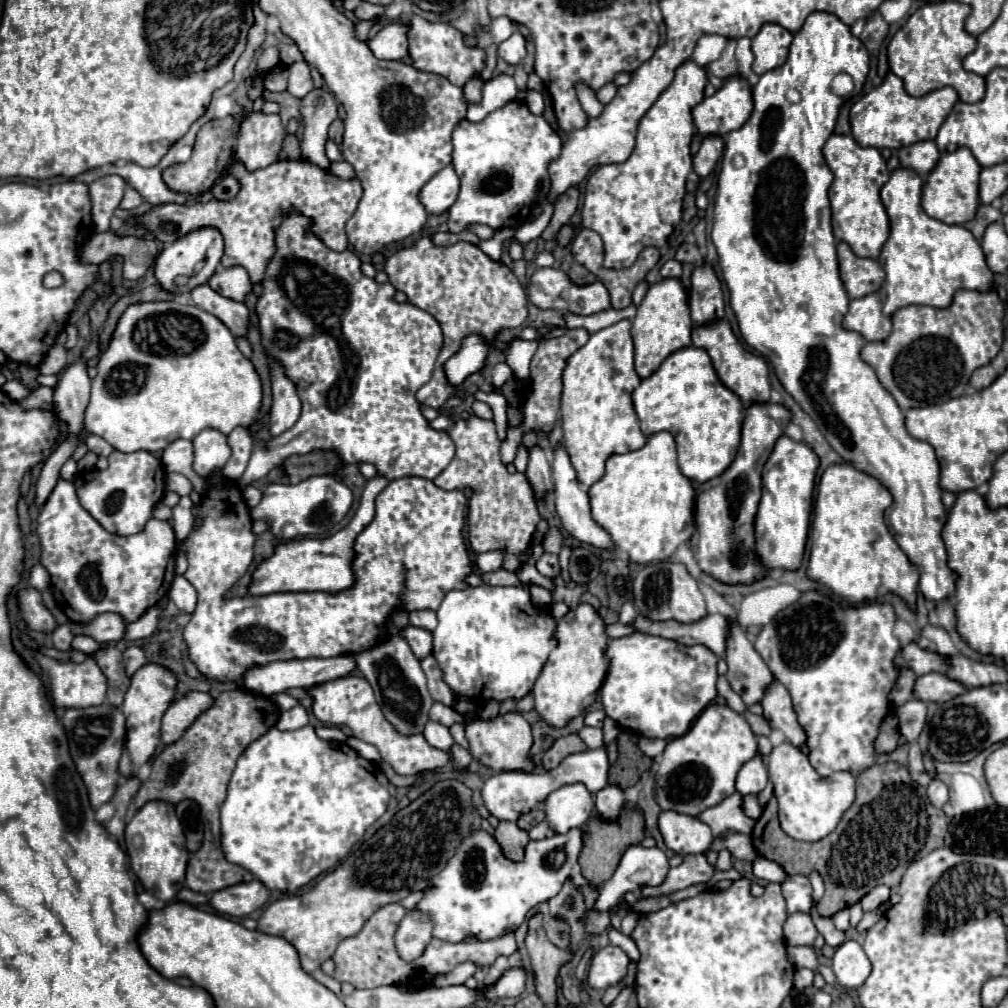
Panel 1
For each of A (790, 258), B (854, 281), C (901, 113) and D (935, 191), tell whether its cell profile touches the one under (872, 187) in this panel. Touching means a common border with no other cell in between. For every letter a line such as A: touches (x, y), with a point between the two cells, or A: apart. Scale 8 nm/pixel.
A: touches (830, 186)
B: touches (853, 251)
C: touches (863, 146)
D: apart

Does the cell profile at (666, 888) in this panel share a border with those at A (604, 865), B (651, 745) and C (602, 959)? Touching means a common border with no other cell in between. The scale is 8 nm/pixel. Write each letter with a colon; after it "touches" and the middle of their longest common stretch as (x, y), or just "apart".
A: apart
B: apart
C: apart

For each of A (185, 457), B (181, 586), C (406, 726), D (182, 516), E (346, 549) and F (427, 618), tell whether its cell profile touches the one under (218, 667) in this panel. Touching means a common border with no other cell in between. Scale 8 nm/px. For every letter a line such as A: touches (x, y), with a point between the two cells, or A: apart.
A: touches (208, 487)
B: touches (195, 589)
C: touches (373, 646)
D: touches (186, 537)
E: touches (350, 565)
F: touches (423, 609)

